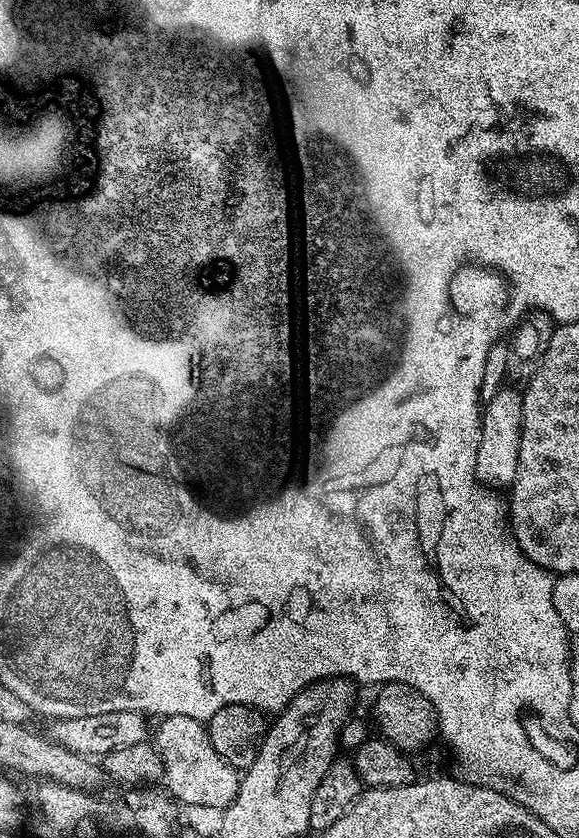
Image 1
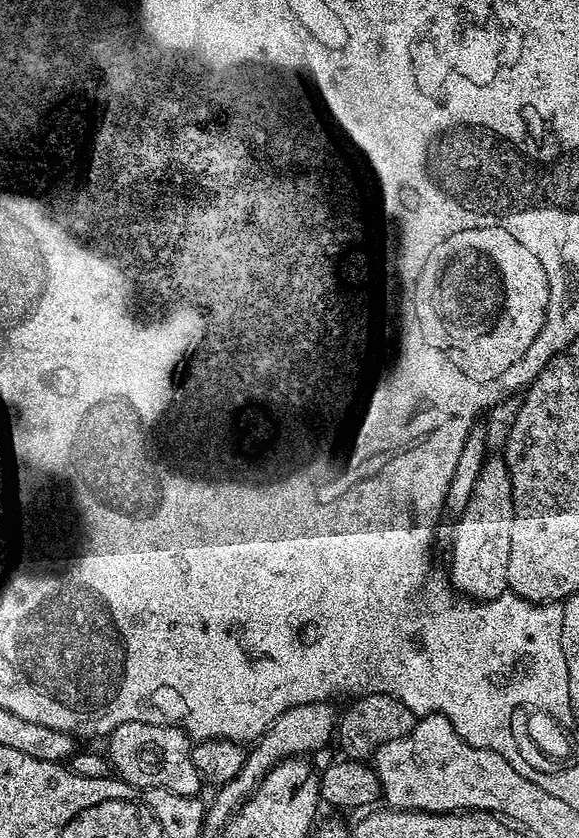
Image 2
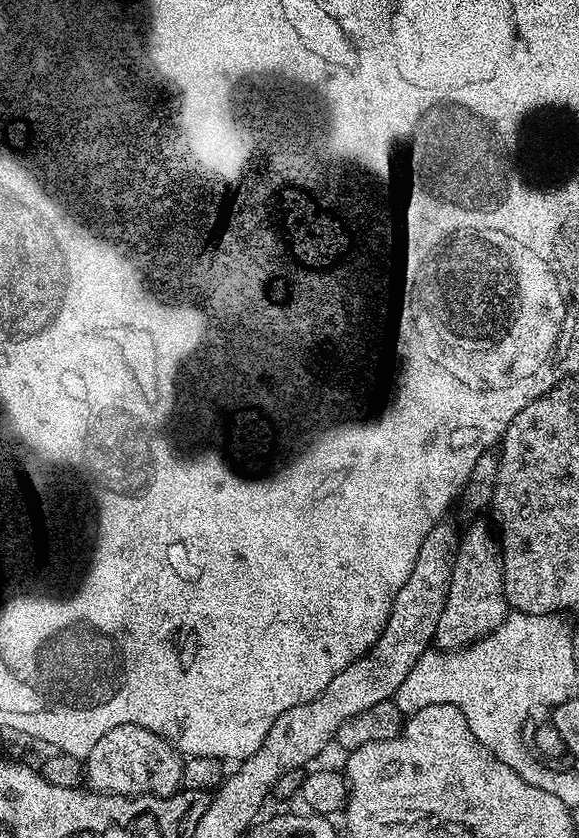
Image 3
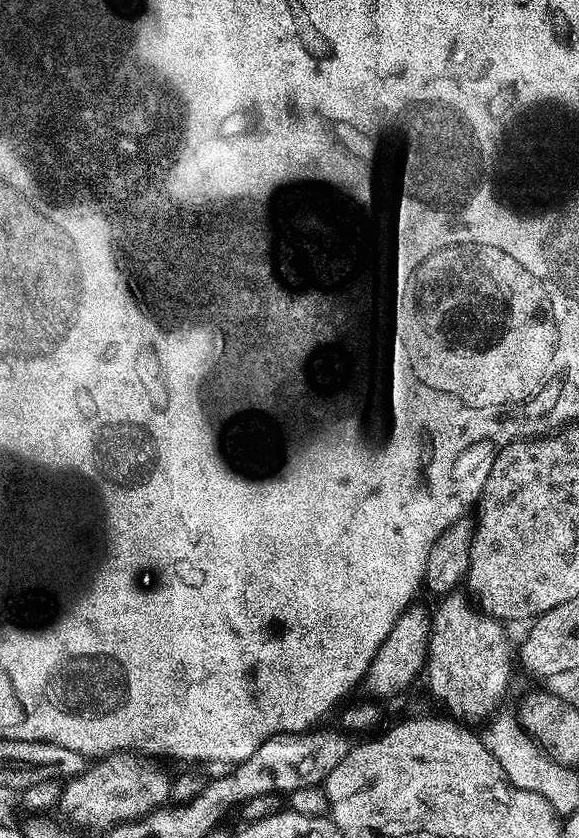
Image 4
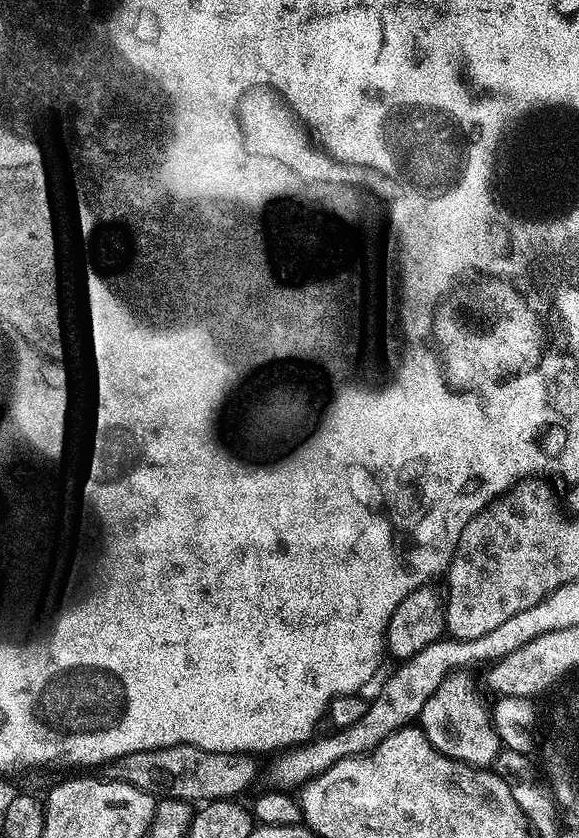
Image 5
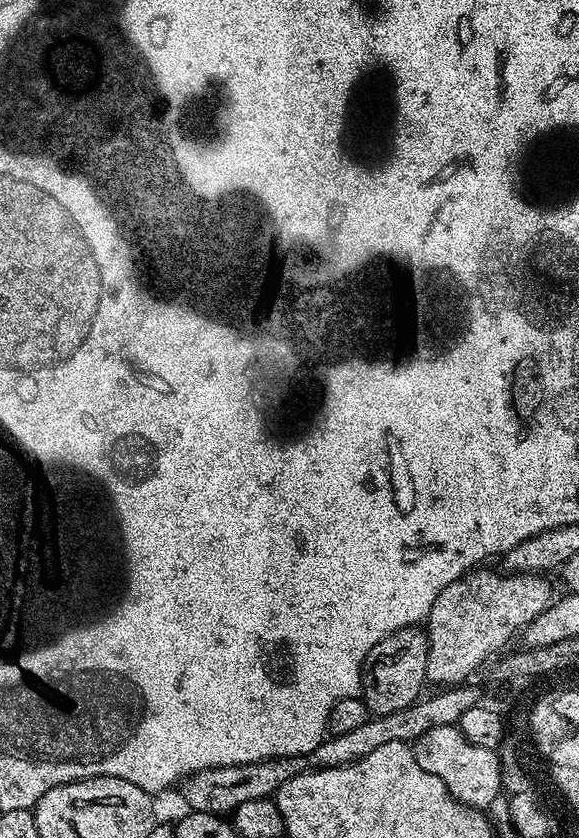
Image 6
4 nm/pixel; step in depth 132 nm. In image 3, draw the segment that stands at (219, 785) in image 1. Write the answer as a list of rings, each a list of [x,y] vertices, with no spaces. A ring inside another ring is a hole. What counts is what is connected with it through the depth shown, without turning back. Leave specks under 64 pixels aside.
[[[116,726],[102,736],[94,750],[90,750],[86,761],[86,784],[89,789],[115,796],[173,796],[182,788],[184,762],[185,757],[176,751],[172,741],[163,740],[142,726]]]

